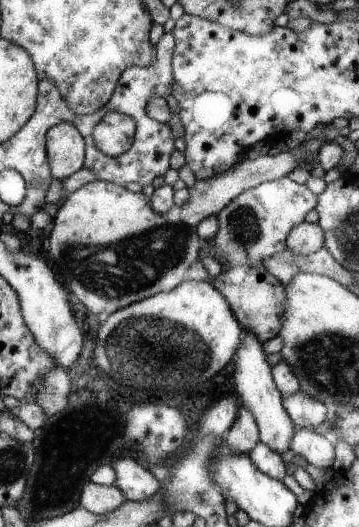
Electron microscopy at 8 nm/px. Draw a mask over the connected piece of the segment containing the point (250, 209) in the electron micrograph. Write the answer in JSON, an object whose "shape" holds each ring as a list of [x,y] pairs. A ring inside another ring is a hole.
{"shape":[[[282,177],[245,190],[217,214],[218,231],[207,243],[218,248],[214,258],[221,265],[221,272],[217,277],[206,273],[201,276],[226,297],[242,328],[246,332],[252,330],[260,342],[268,342],[280,332],[282,304],[286,300],[285,286],[264,270],[264,260],[288,248],[288,236],[317,207],[317,200],[318,195],[305,184]]]}

